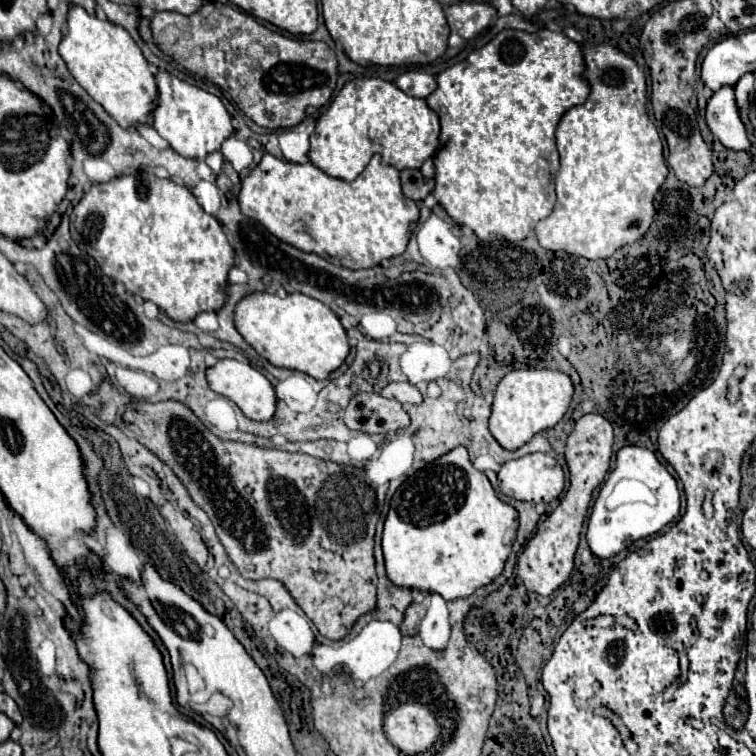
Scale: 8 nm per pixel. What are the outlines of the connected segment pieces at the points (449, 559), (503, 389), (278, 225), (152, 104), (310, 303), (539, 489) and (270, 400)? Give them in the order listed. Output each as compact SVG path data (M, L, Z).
M456 446L448 454L408 476L392 496L382 534L386 574L394 584L400 584L402 588L436 592L444 600L468 598L478 588L496 580L496 576L500 576L504 570L504 562L510 556L512 542L516 538L516 516L518 512L496 496L486 474L472 466L466 448Z
M512 370L500 380L494 392L490 432L502 448L518 450L528 440L532 440L534 434L544 432L546 428L552 428L562 420L570 406L572 394L572 380L560 370Z
M264 154L262 162L244 178L238 202L244 216L258 220L264 228L268 228L268 232L272 232L282 242L288 242L304 252L314 252L318 256L324 256L326 260L332 260L332 264L352 270L372 268L382 260L404 254L420 216L416 202L408 200L402 194L400 172L392 166L380 164L378 154L370 160L364 172L352 182L332 178L310 162L294 164L280 160L272 154Z
M72 6L68 12L66 34L60 42L60 56L76 82L122 128L136 128L136 124L150 126L152 108L156 108L156 78L150 72L150 64L142 50L122 26L90 16L80 6Z
M268 292L250 294L236 304L234 322L244 340L270 364L304 372L316 380L326 380L350 354L346 330L338 316L330 306L306 294L288 294L286 298Z
M536 452L536 454L528 454L518 460L508 460L506 464L502 464L498 472L498 484L506 496L512 496L516 500L526 500L532 504L538 504L538 502L548 504L550 500L560 496L560 492L564 490L564 472L554 456Z
M232 358L218 360L212 368L208 368L206 378L208 378L210 388L216 394L230 398L244 412L244 416L248 416L250 420L264 422L264 420L272 420L272 416L276 414L276 402L278 400L276 400L274 386L270 384L270 380L262 372L252 368L248 362L240 362L240 360L232 360Z

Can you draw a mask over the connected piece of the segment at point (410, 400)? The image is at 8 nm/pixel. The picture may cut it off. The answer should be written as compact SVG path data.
M390 382L382 392L384 398L396 398L402 404L420 404L422 402L422 394L416 386L412 386L410 382Z

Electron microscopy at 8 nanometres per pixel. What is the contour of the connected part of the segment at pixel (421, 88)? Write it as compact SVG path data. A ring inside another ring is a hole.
M410 70L410 72L404 72L402 76L398 76L396 86L398 86L402 92L406 92L408 96L426 98L428 94L434 92L436 80L434 80L432 74L418 72L418 70Z

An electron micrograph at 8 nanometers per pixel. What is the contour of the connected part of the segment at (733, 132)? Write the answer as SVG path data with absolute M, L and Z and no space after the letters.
M724 86L712 94L706 104L706 114L706 124L714 138L718 138L730 150L748 150L750 142L746 138L746 128L738 114L732 86Z

